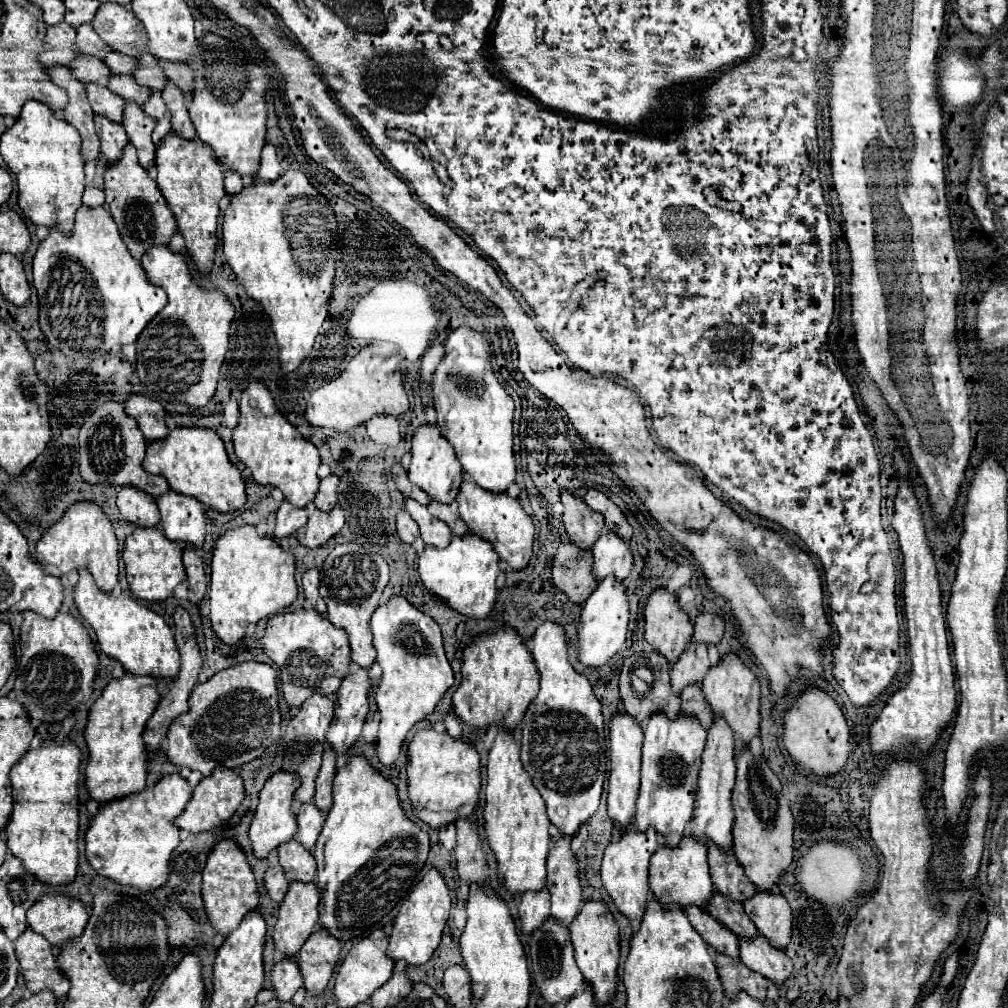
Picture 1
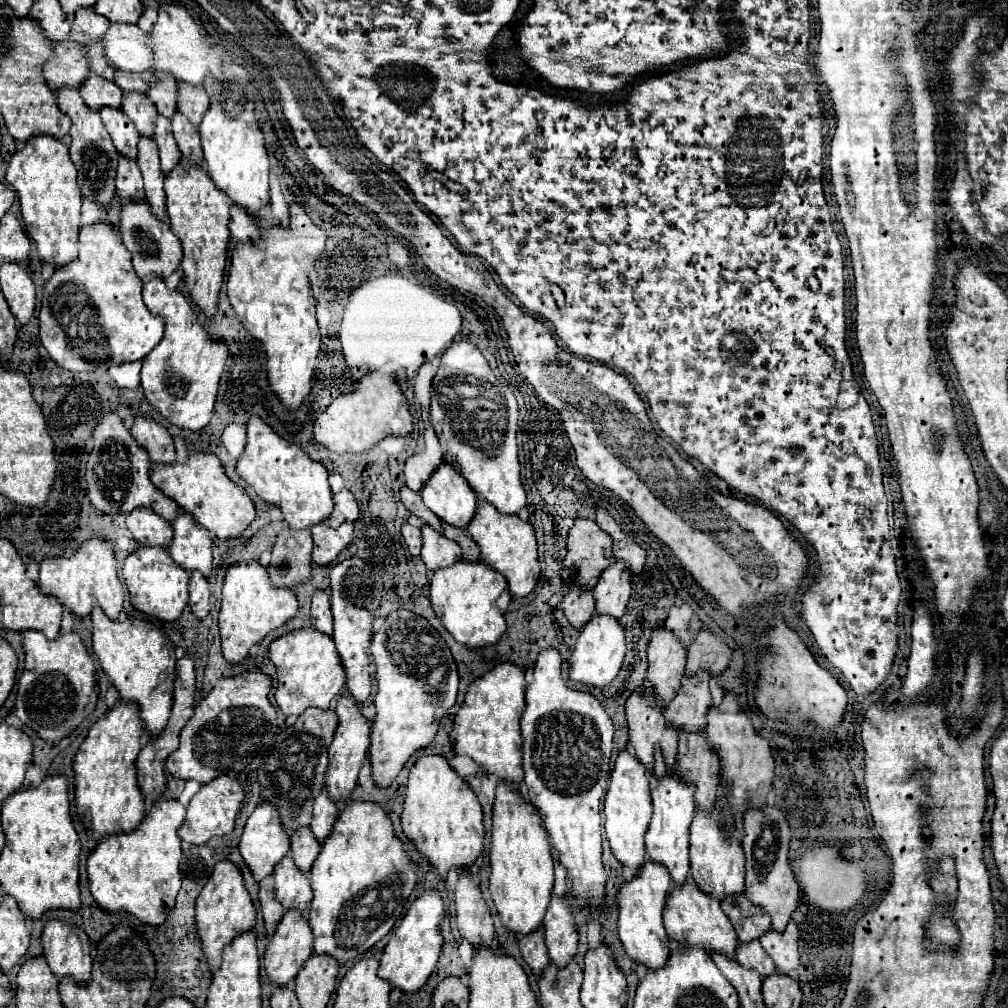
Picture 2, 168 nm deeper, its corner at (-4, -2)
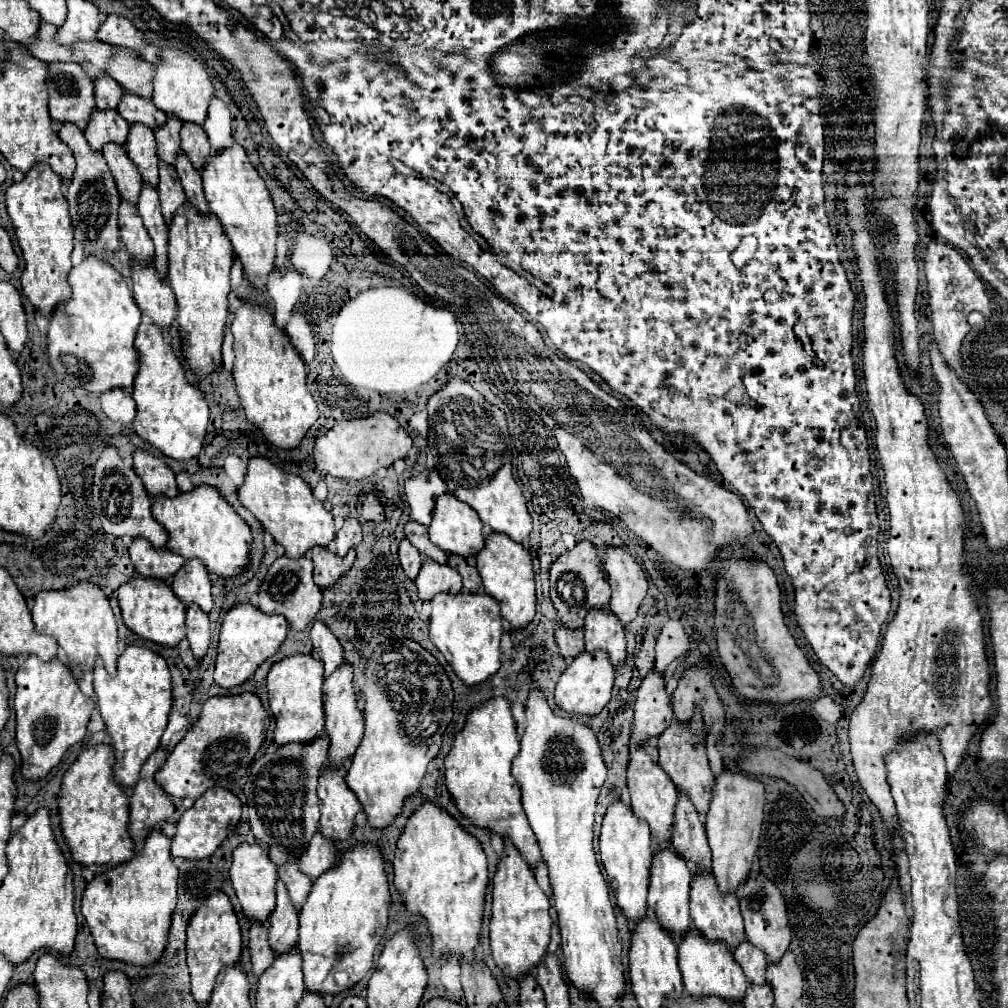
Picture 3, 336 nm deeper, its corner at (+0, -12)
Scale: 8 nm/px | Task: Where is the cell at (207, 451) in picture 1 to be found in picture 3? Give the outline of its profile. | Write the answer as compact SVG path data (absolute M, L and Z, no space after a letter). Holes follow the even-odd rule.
M197 486L193 492L179 494L173 500L157 496L153 498L153 516L169 536L167 548L183 558L201 560L209 574L233 578L247 568L251 530L215 488Z

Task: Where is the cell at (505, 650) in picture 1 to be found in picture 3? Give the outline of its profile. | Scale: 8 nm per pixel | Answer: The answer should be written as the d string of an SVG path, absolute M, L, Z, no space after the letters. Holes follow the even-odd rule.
M491 698L469 712L465 728L455 736L453 748L445 758L445 782L455 806L473 826L509 838L531 870L535 870L541 862L541 852L521 806L521 788L511 774L511 764L517 752L519 740L511 716L511 704L505 698Z

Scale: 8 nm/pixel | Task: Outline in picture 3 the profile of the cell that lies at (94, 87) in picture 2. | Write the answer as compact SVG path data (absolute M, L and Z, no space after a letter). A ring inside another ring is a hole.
M95 110L93 120L89 122L89 132L85 132L85 138L95 152L101 152L103 146L109 142L125 146L127 134L129 134L129 124L121 120L119 112Z

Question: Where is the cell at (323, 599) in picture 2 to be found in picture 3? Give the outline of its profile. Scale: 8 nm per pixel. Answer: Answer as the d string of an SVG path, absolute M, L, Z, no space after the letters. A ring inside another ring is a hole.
M315 622L311 628L311 642L315 656L323 662L325 678L329 678L343 664L343 646L335 638L335 634L319 622Z

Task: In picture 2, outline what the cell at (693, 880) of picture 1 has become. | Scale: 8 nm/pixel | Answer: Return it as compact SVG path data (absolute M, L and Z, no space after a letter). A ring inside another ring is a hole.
M689 876L685 884L675 886L665 900L663 908L663 922L667 936L677 940L685 946L701 946L705 950L721 950L723 954L733 956L737 946L737 934L729 922L729 918L723 914L719 900L711 898L711 894L705 894L701 888L695 886L693 878Z

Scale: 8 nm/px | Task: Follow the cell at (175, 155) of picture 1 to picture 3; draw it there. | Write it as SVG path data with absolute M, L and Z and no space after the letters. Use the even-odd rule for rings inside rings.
M185 204L181 212L177 212L177 218L173 218L169 226L169 286L177 300L177 322L179 322L179 334L181 334L181 350L185 356L187 366L191 372L199 378L209 376L217 364L221 362L221 346L223 346L223 328L227 324L229 314L229 302L227 296L231 292L229 284L229 272L233 266L233 248L229 244L229 238L225 236L219 220L213 214L201 216L191 204Z

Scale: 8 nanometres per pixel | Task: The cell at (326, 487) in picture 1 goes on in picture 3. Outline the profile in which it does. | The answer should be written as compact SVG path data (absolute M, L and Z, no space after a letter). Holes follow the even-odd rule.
M347 518L343 528L337 532L333 544L329 546L329 550L335 554L335 556L345 556L351 548L355 548L359 542L361 542L361 524L355 520L355 518Z

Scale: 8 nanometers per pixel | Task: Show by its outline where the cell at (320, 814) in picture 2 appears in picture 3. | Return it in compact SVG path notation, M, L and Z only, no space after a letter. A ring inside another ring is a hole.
M313 836L313 842L305 850L305 854L299 860L299 870L307 874L311 880L319 878L321 872L331 870L337 864L337 852L331 840L325 840L323 836Z

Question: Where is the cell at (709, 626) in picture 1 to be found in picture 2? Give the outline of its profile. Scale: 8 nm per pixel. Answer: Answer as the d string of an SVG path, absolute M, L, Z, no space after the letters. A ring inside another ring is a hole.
M701 628L687 652L687 676L695 674L699 668L711 674L721 674L731 660L731 648L711 630Z

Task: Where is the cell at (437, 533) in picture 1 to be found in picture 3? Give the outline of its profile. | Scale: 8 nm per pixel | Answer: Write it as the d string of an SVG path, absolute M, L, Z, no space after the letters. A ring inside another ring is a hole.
M427 560L423 564L415 584L417 584L417 596L419 596L421 602L433 600L433 596L439 594L439 592L449 592L449 594L461 592L459 572L449 568L449 566L433 564L431 560Z

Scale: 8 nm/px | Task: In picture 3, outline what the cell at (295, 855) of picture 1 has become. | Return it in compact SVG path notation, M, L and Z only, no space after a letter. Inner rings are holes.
M277 880L277 906L269 916L269 946L273 948L275 954L285 954L297 946L297 914L299 912L293 908L289 894L285 892L285 884Z

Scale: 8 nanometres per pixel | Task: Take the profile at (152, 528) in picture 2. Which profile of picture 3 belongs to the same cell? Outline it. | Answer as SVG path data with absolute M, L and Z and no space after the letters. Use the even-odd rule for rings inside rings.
M135 538L129 546L129 556L135 570L145 578L171 580L185 564L183 556L177 556L169 550L157 550L147 540Z

